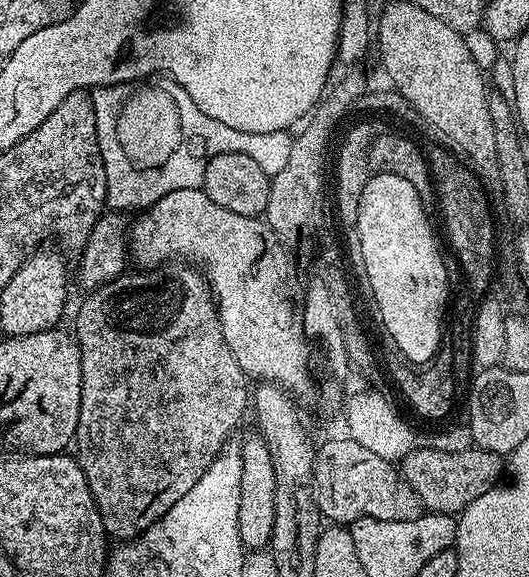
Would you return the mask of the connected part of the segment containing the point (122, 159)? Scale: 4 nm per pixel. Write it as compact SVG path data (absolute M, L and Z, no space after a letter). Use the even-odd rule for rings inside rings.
M143 80L130 88L100 86L91 94L91 103L105 168L106 205L115 212L152 206L177 188L200 189L208 160L225 152L249 156L269 176L281 172L289 161L293 138L287 130L237 132L205 116L189 100L189 92L170 80Z

